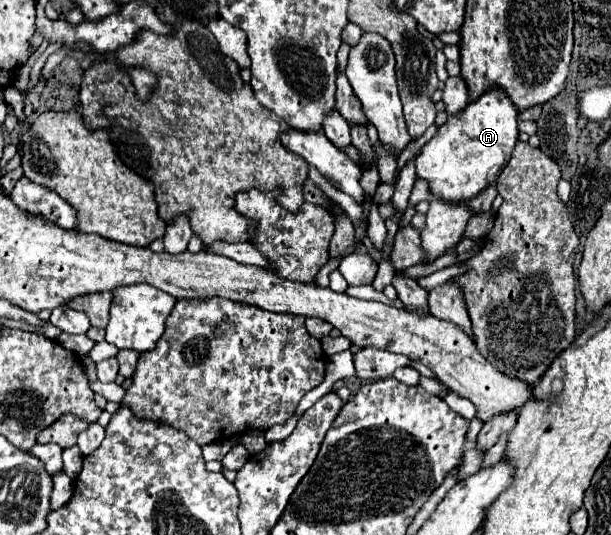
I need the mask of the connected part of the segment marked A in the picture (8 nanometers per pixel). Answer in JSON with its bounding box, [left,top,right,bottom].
[414,88,518,202]

